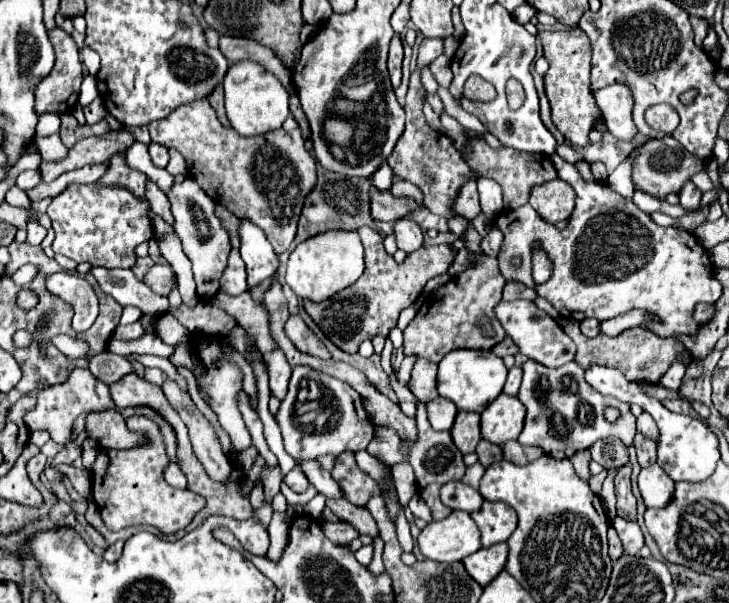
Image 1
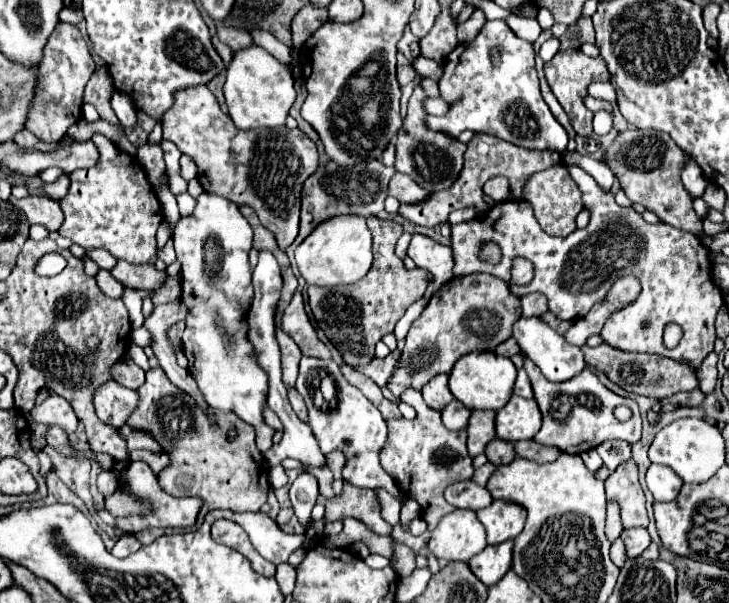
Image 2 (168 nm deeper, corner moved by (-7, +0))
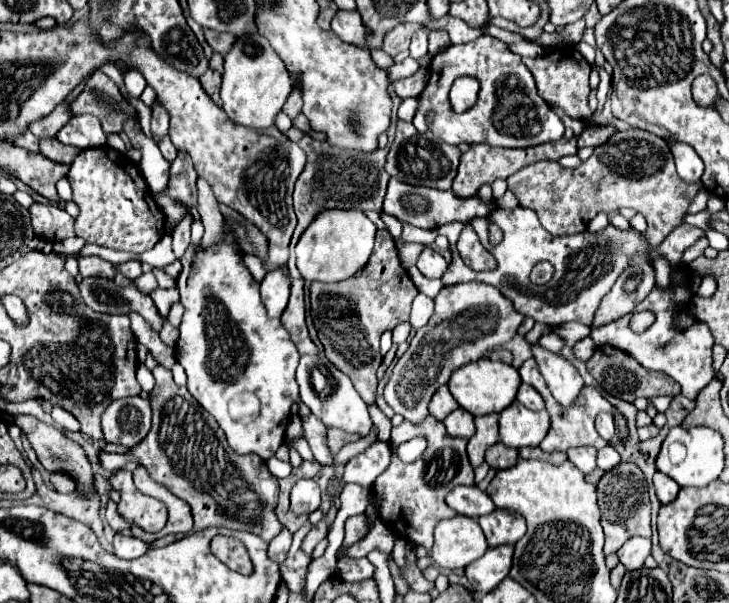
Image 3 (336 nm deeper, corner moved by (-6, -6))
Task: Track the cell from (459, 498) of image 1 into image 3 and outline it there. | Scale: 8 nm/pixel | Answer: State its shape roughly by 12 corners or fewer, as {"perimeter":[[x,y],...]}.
{"perimeter":[[454,487],[446,503],[466,517],[482,517],[496,507],[472,487]]}

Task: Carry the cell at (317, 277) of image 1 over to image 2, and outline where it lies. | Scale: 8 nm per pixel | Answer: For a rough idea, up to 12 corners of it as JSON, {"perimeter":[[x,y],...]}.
{"perimeter":[[359,215],[323,221],[295,249],[307,285],[351,285],[373,261]]}

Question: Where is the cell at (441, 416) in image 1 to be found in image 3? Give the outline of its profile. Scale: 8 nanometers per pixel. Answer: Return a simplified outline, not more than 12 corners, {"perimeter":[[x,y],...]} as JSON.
{"perimeter":[[460,409],[444,419],[448,435],[470,439],[474,417]]}

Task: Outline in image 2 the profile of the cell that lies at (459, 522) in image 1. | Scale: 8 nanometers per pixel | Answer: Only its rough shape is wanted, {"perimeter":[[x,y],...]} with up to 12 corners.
{"perimeter":[[455,509],[431,531],[437,559],[469,561],[487,547],[483,525]]}

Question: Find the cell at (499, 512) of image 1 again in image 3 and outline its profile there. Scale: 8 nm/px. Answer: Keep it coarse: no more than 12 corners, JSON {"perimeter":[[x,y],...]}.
{"perimeter":[[494,509],[478,523],[488,547],[514,545],[526,533],[524,517]]}

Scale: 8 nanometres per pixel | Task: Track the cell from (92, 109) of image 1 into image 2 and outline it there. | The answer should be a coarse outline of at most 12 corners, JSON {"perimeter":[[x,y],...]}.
{"perimeter":[[101,133],[69,175],[59,235],[127,263],[157,255],[161,203]]}

